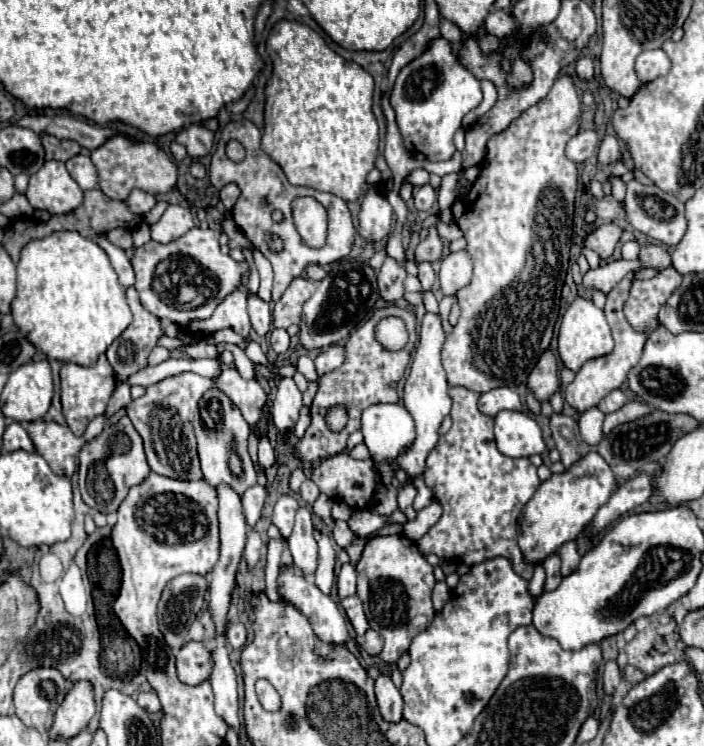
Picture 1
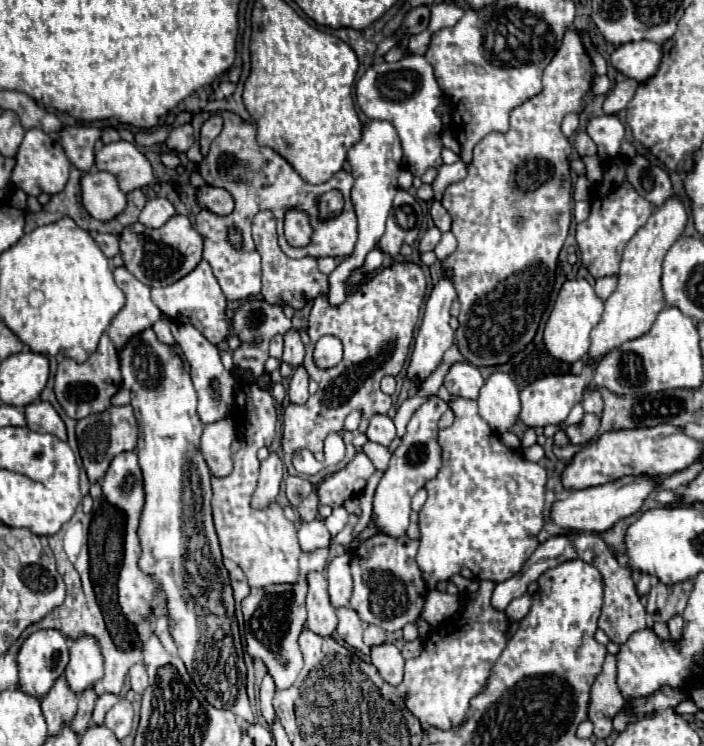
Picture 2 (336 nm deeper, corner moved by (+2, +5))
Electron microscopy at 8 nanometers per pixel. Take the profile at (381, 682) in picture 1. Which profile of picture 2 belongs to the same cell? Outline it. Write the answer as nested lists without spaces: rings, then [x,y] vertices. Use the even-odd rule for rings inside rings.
[[[381,644],[371,648],[371,662],[379,670],[385,682],[391,686],[399,686],[403,680],[403,666],[405,660],[395,644]]]

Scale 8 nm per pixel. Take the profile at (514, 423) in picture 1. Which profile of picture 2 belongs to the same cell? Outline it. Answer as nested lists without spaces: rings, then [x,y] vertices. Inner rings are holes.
[[[493,372],[479,392],[479,414],[497,432],[507,432],[519,418],[519,388],[505,372]]]

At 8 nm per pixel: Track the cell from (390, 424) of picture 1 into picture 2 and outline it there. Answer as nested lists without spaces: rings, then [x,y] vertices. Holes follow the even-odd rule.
[[[373,416],[371,422],[369,422],[369,428],[367,428],[367,438],[371,442],[377,442],[377,444],[383,444],[383,446],[389,446],[391,440],[395,438],[395,424],[389,416]]]

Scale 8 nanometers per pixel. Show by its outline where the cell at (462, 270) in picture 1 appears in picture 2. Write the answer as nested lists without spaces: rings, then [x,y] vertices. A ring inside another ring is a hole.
[[[439,280],[427,300],[427,308],[425,308],[425,316],[423,316],[423,322],[421,322],[421,328],[417,332],[417,338],[415,338],[415,348],[413,348],[413,354],[411,354],[411,360],[409,360],[409,368],[407,368],[407,378],[411,382],[423,382],[427,380],[435,368],[439,366],[439,362],[443,360],[443,352],[453,344],[455,340],[455,332],[453,328],[449,326],[449,308],[451,308],[451,302],[455,300],[455,288],[449,280]]]

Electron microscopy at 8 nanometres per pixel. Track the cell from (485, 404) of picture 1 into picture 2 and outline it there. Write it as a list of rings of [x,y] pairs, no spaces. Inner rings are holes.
[[[455,362],[455,366],[449,368],[449,372],[445,374],[445,388],[449,390],[449,394],[453,398],[461,396],[461,398],[477,398],[479,396],[479,388],[483,386],[483,376],[481,372],[469,364],[469,362]]]

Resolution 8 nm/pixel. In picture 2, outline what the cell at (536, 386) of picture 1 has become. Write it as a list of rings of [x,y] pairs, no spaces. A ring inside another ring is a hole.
[[[547,376],[521,390],[519,420],[529,428],[561,424],[569,410],[581,402],[585,380],[581,376]]]

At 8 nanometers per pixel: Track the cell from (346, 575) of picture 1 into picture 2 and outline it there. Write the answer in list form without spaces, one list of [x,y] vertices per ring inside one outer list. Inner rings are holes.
[[[349,554],[337,556],[327,566],[327,578],[329,578],[329,596],[331,604],[335,608],[349,606],[351,598],[351,572],[349,572]]]

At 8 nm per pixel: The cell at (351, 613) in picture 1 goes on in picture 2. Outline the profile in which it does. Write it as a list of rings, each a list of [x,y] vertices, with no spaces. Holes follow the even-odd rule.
[[[337,608],[337,618],[339,618],[339,628],[337,634],[355,650],[369,654],[369,646],[363,642],[363,626],[353,608]]]

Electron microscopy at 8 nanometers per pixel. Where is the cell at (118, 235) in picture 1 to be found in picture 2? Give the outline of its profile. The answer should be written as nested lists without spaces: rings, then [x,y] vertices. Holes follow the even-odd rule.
[[[95,234],[95,242],[99,244],[101,252],[107,258],[113,258],[115,254],[119,254],[119,238],[113,234]]]

